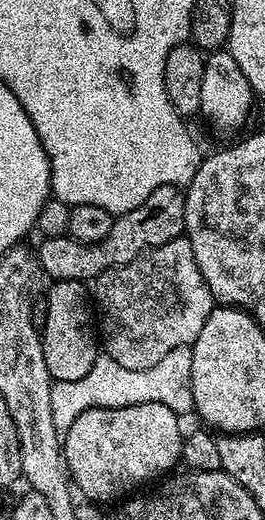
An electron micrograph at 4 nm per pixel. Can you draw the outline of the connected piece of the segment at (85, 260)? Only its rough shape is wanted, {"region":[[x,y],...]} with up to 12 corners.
{"region":[[158,186],[97,244],[41,239],[53,281],[95,281],[184,236],[184,192]]}

